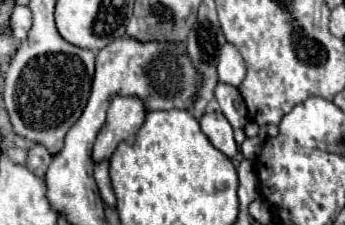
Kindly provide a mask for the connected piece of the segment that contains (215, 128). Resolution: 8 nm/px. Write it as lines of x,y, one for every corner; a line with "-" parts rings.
221,111
205,113
199,123
201,123
201,131
209,137
209,141
219,151
223,151
227,157
237,155
237,143
233,139
233,127
229,125
229,121
225,119
225,115

